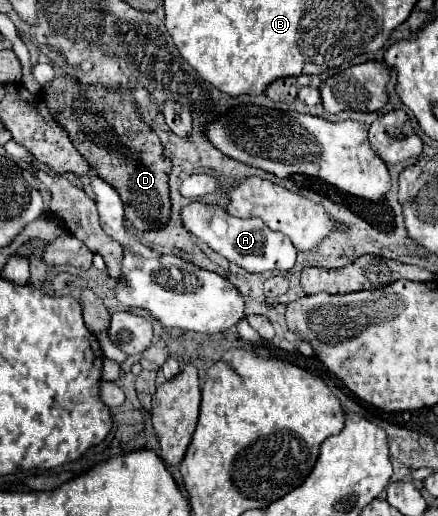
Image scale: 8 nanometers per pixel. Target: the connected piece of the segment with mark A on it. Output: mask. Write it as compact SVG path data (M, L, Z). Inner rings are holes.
M195 200L183 208L183 222L189 232L203 240L211 250L227 258L229 262L245 268L247 272L267 272L281 270L287 272L295 264L295 246L285 234L271 232L261 218L235 218L227 214L223 206L211 206Z

